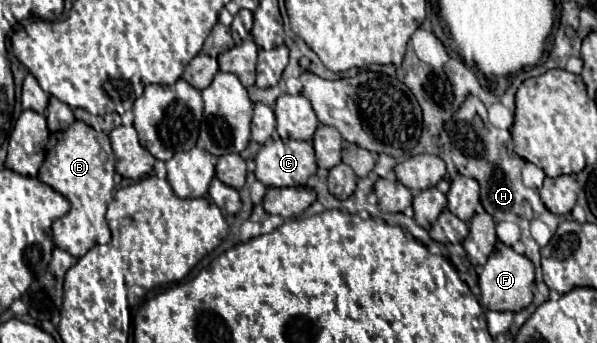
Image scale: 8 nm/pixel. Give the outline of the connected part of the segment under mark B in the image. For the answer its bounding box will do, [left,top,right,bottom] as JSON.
[38,121,114,257]

